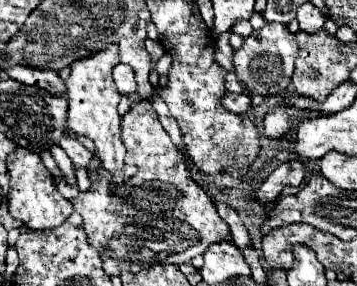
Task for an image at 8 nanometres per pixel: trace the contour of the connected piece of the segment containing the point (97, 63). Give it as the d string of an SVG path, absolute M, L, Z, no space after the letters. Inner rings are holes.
M110 45L108 49L94 53L82 61L74 61L72 75L66 81L66 95L68 95L68 127L76 135L90 137L96 145L96 157L100 159L100 167L110 173L110 195L116 195L116 189L126 185L136 169L128 167L124 163L124 145L120 141L120 115L118 115L118 103L120 93L116 89L116 83L112 79L112 69L118 63L118 47Z

